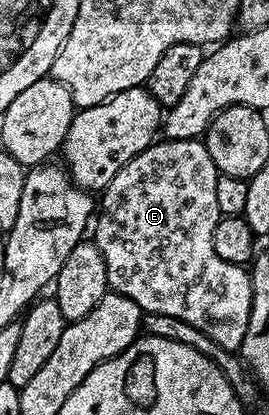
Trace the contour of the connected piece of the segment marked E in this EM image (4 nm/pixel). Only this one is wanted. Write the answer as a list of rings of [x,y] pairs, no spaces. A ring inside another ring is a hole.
[[[164,139],[138,153],[138,157],[134,157],[134,161],[124,166],[118,173],[118,177],[114,177],[114,181],[110,181],[110,185],[104,188],[98,199],[98,214],[94,219],[94,231],[96,227],[94,241],[106,261],[108,286],[115,294],[130,297],[130,301],[134,301],[141,312],[166,313],[167,316],[186,321],[188,325],[193,325],[200,332],[206,333],[220,347],[234,353],[239,350],[250,317],[250,279],[245,266],[224,261],[222,257],[218,257],[218,253],[214,253],[214,229],[221,217],[218,209],[218,172],[214,161],[210,161],[210,153],[206,145],[200,139]]]

